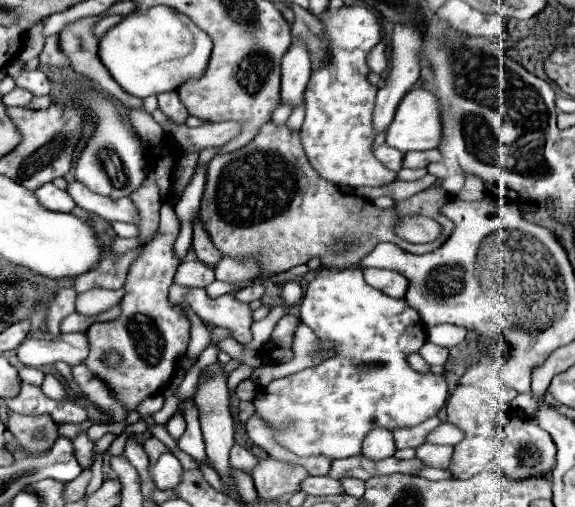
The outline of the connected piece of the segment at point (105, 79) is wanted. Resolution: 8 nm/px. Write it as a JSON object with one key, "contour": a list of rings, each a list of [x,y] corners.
{"contour":[[[102,16],[96,18],[86,18],[80,22],[70,24],[66,30],[60,32],[60,46],[62,50],[68,54],[72,68],[90,78],[98,88],[102,88],[104,92],[112,94],[114,98],[118,98],[120,102],[144,110],[144,102],[140,98],[130,96],[128,92],[124,92],[114,80],[112,76],[106,72],[106,68],[102,66],[102,62],[98,60],[98,38],[92,36],[92,26],[100,20]]]}

